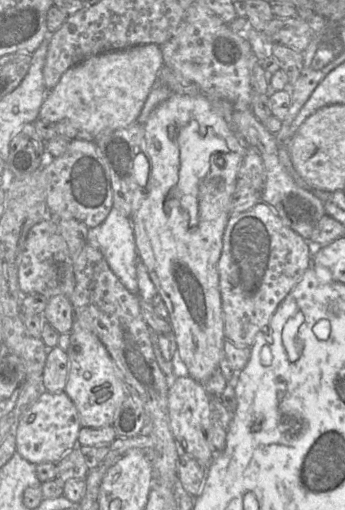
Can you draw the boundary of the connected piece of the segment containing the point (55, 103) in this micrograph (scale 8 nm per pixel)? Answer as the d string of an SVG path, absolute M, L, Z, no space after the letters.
M153 43L135 45L122 50L107 51L107 52L90 56L82 60L81 62L73 65L65 73L63 73L58 83L50 91L48 91L48 94L46 95L44 102L40 108L39 117L42 120L54 122L54 123L59 123L61 121L69 121L79 129L79 131L81 132L80 137L89 137L91 139L93 139L95 136L99 136L103 132L109 132L116 128L129 126L136 122L137 117L146 100L146 97L149 94L151 88L156 83L159 70L163 65L164 65L164 61L163 61L161 48L159 45L153 44Z

